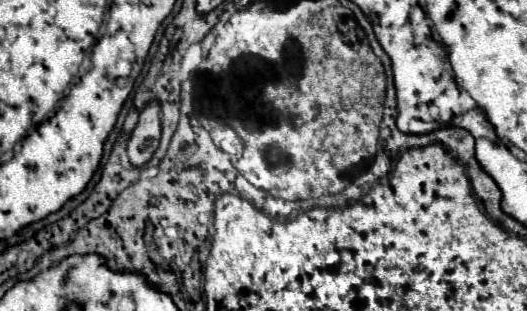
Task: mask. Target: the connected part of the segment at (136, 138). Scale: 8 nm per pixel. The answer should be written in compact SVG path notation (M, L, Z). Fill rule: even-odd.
M151 101L147 103L147 107L143 107L139 123L131 133L127 147L129 161L135 167L145 165L159 145L159 137L161 137L161 107L159 101Z

